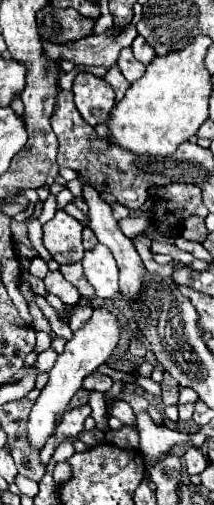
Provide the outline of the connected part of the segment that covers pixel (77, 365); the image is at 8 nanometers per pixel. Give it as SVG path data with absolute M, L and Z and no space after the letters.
M93 308L91 318L77 332L73 332L73 338L65 344L65 352L57 356L57 362L51 368L49 382L41 390L41 394L39 394L39 398L37 398L37 402L35 402L33 410L31 410L29 422L27 422L29 442L35 448L43 448L45 440L49 438L49 434L51 434L51 430L55 426L55 418L65 412L69 400L81 388L83 378L89 376L91 372L95 372L97 366L105 364L105 360L113 354L113 350L115 350L115 346L119 342L119 336L121 336L121 328L119 328L117 316L113 316L105 308Z

